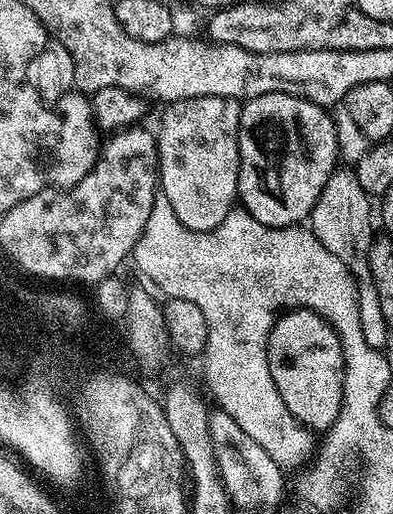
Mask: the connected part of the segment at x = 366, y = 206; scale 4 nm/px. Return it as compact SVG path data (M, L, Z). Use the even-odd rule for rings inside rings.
M336 168L326 181L321 196L317 199L309 216L309 229L325 249L339 259L351 259L363 256L371 249L373 239L373 225L371 223L371 197L361 188L356 173L352 168Z

